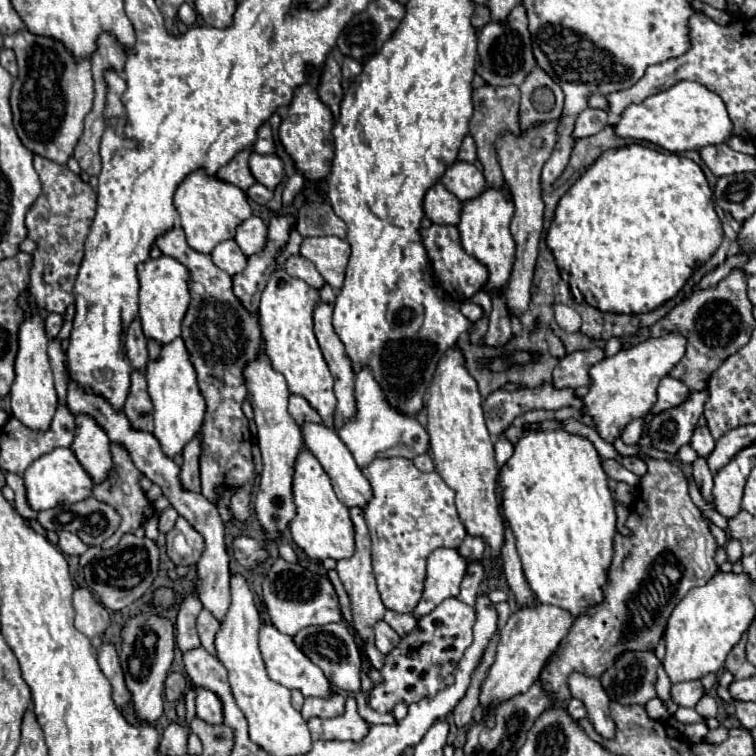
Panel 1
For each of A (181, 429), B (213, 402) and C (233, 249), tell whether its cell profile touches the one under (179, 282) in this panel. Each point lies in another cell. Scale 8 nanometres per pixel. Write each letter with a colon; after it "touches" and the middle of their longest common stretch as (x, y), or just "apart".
A: touches (171, 340)
B: touches (182, 264)
C: apart

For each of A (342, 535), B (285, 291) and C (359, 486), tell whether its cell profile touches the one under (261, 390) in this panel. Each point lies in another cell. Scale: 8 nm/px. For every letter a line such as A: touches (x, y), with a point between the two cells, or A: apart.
A: touches (291, 487)
B: touches (274, 368)
C: touches (301, 435)

